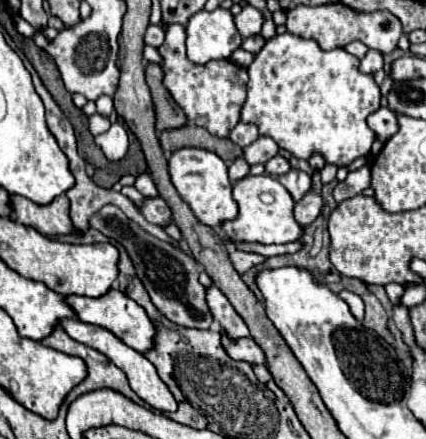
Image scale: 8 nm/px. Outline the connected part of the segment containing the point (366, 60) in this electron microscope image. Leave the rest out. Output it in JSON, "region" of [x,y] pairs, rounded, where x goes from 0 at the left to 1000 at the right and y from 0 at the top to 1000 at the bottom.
{"region":[[[864,114],[864,123],[845,141],[845,159],[854,169],[878,169],[878,164],[897,159],[897,150],[901,150],[901,137],[897,137],[897,123],[887,114]]]}

